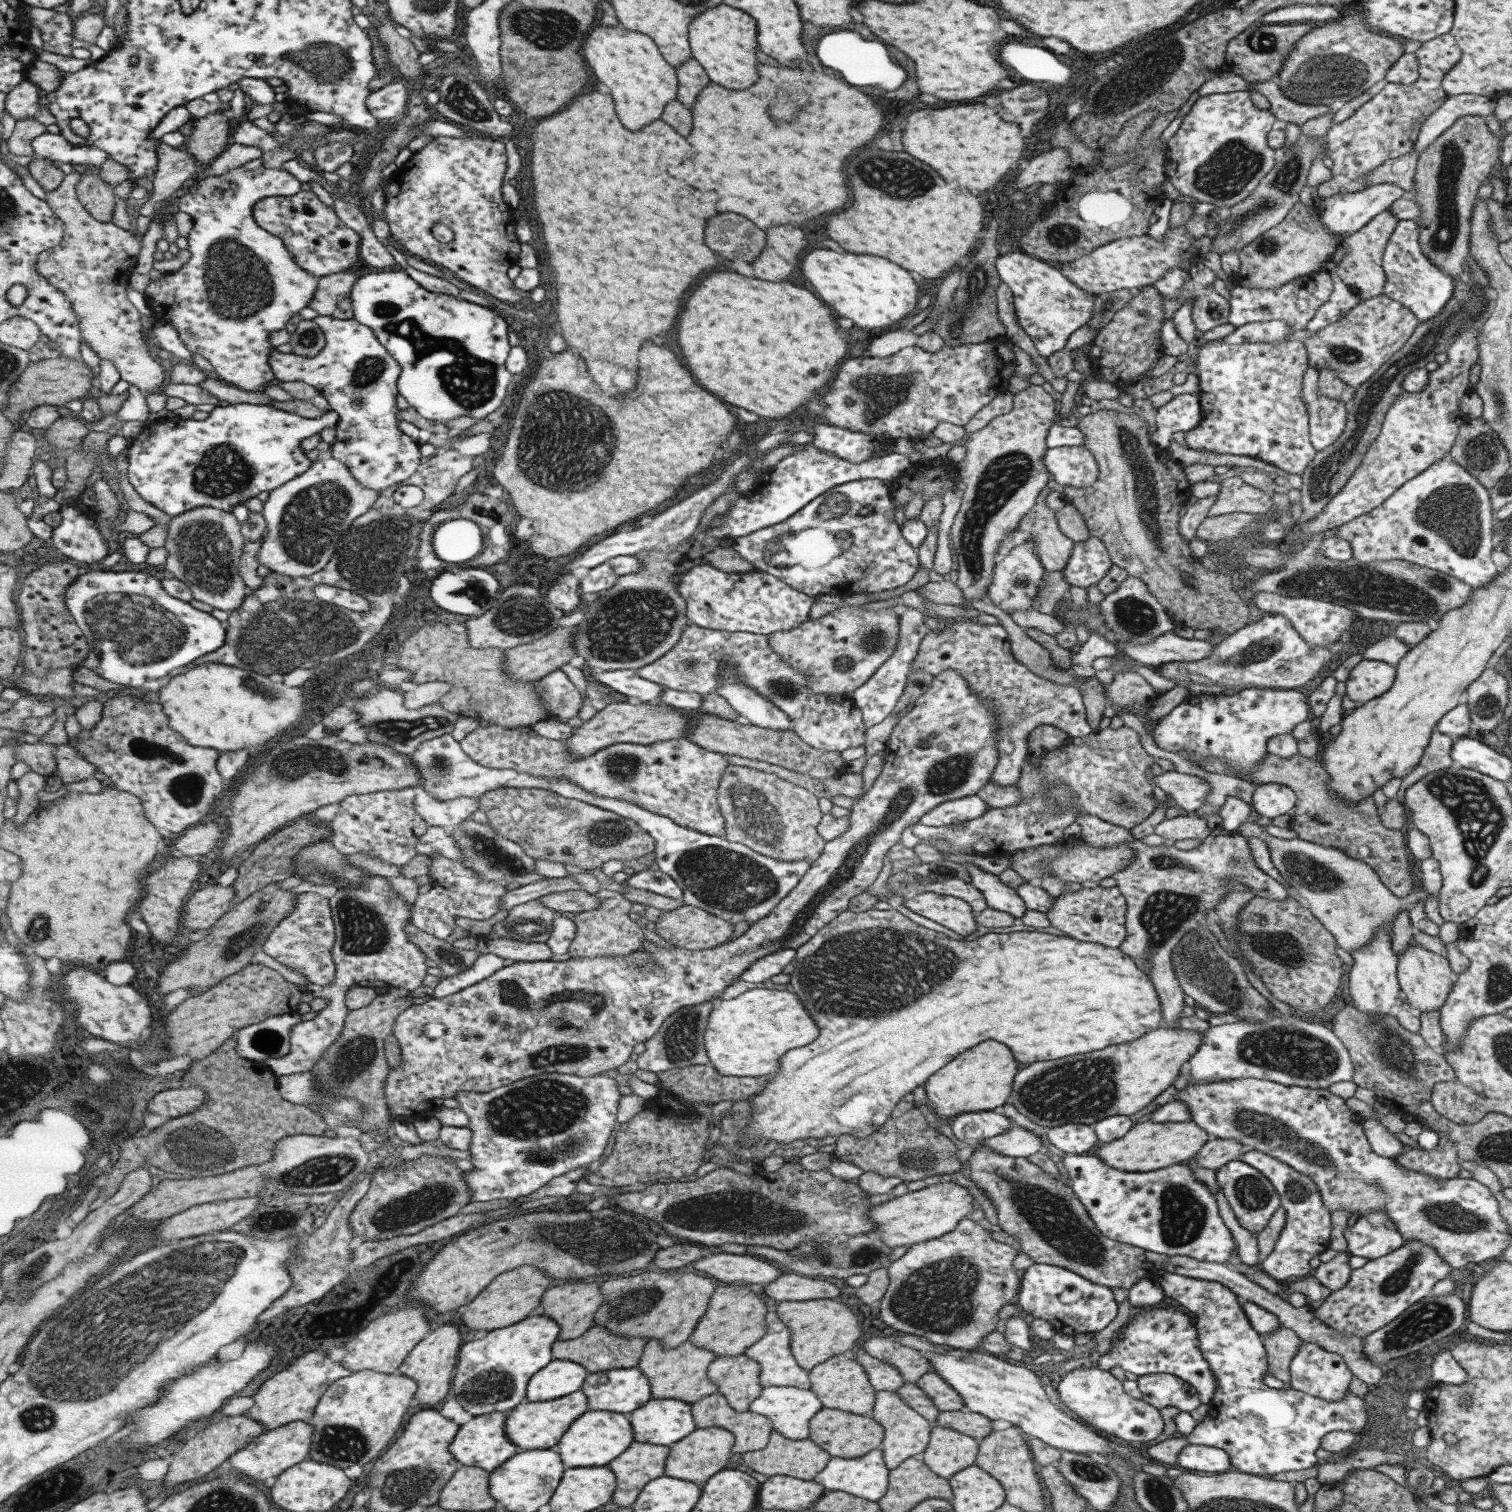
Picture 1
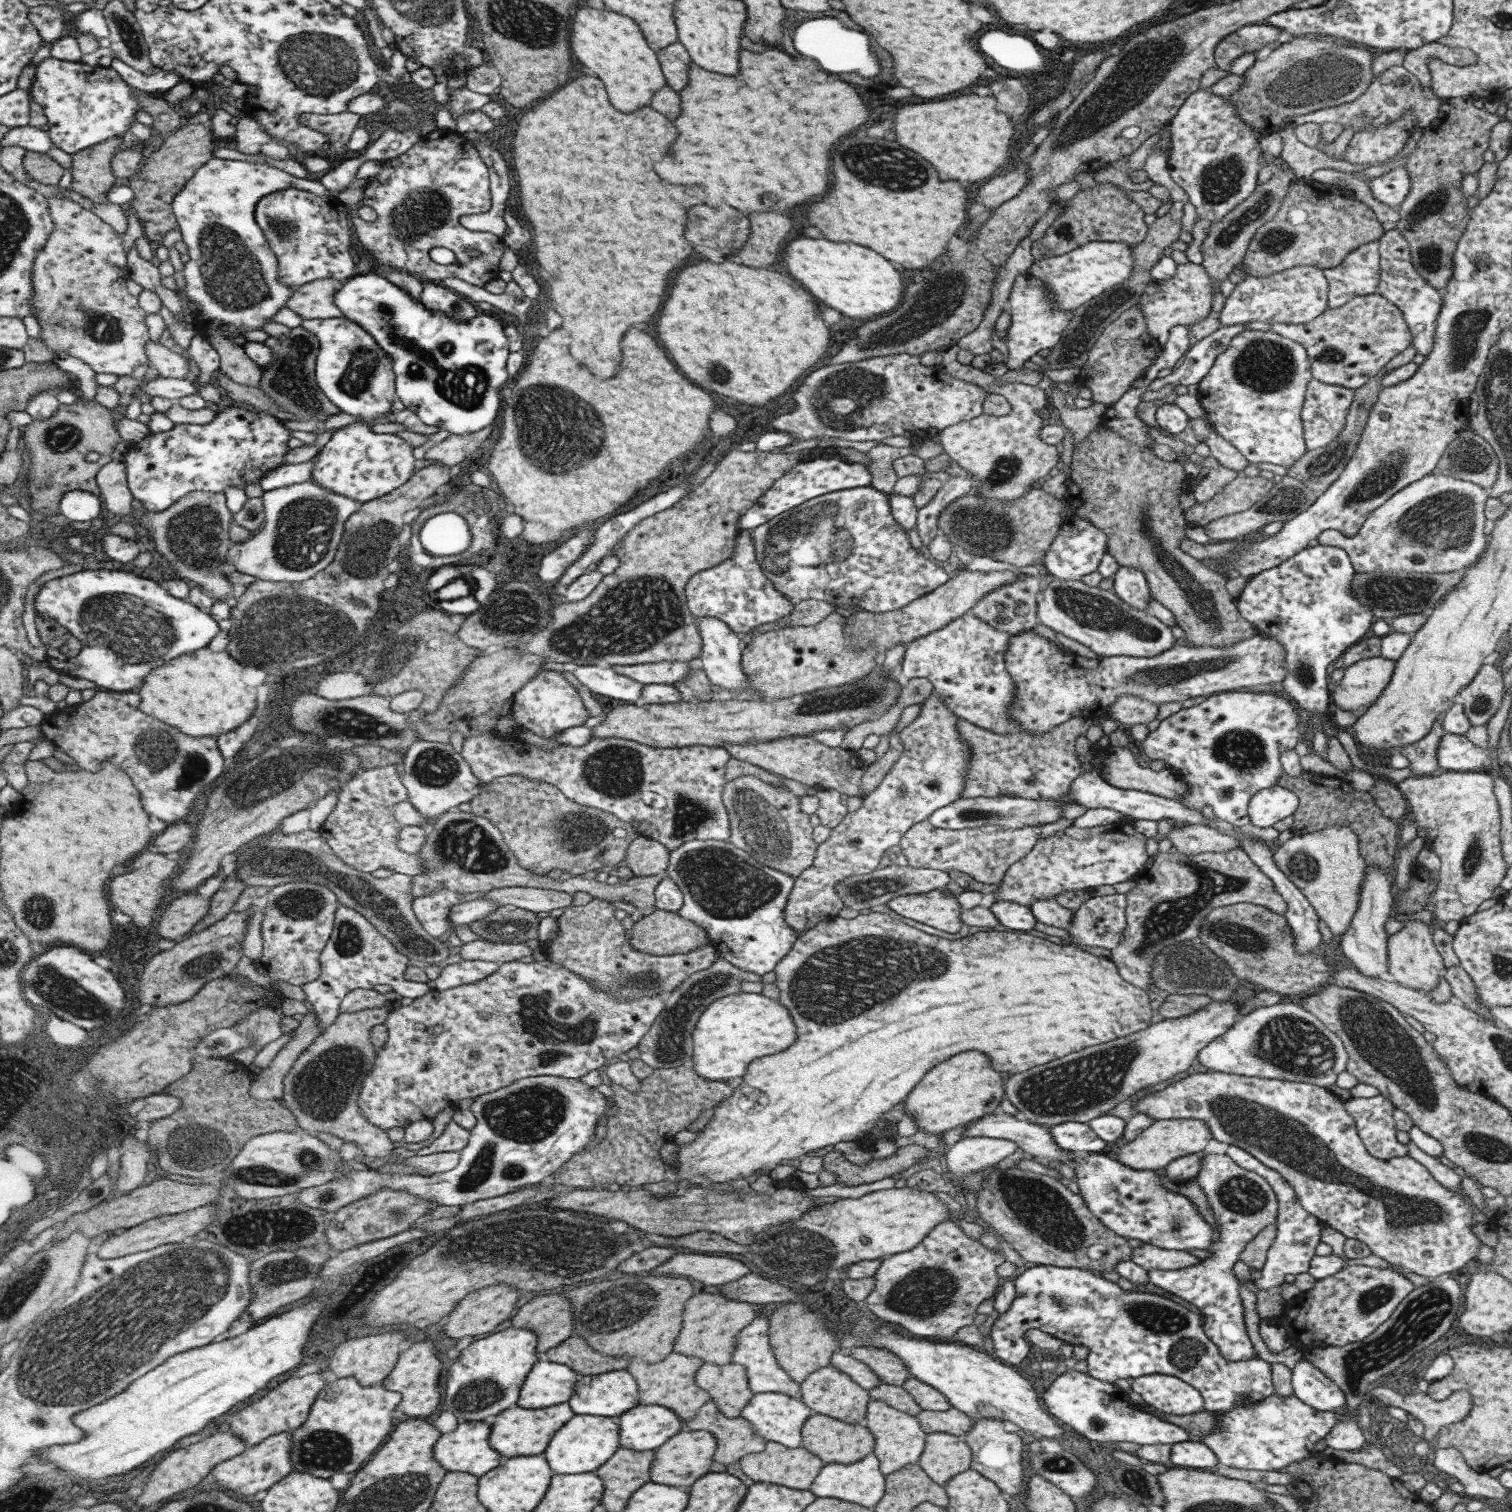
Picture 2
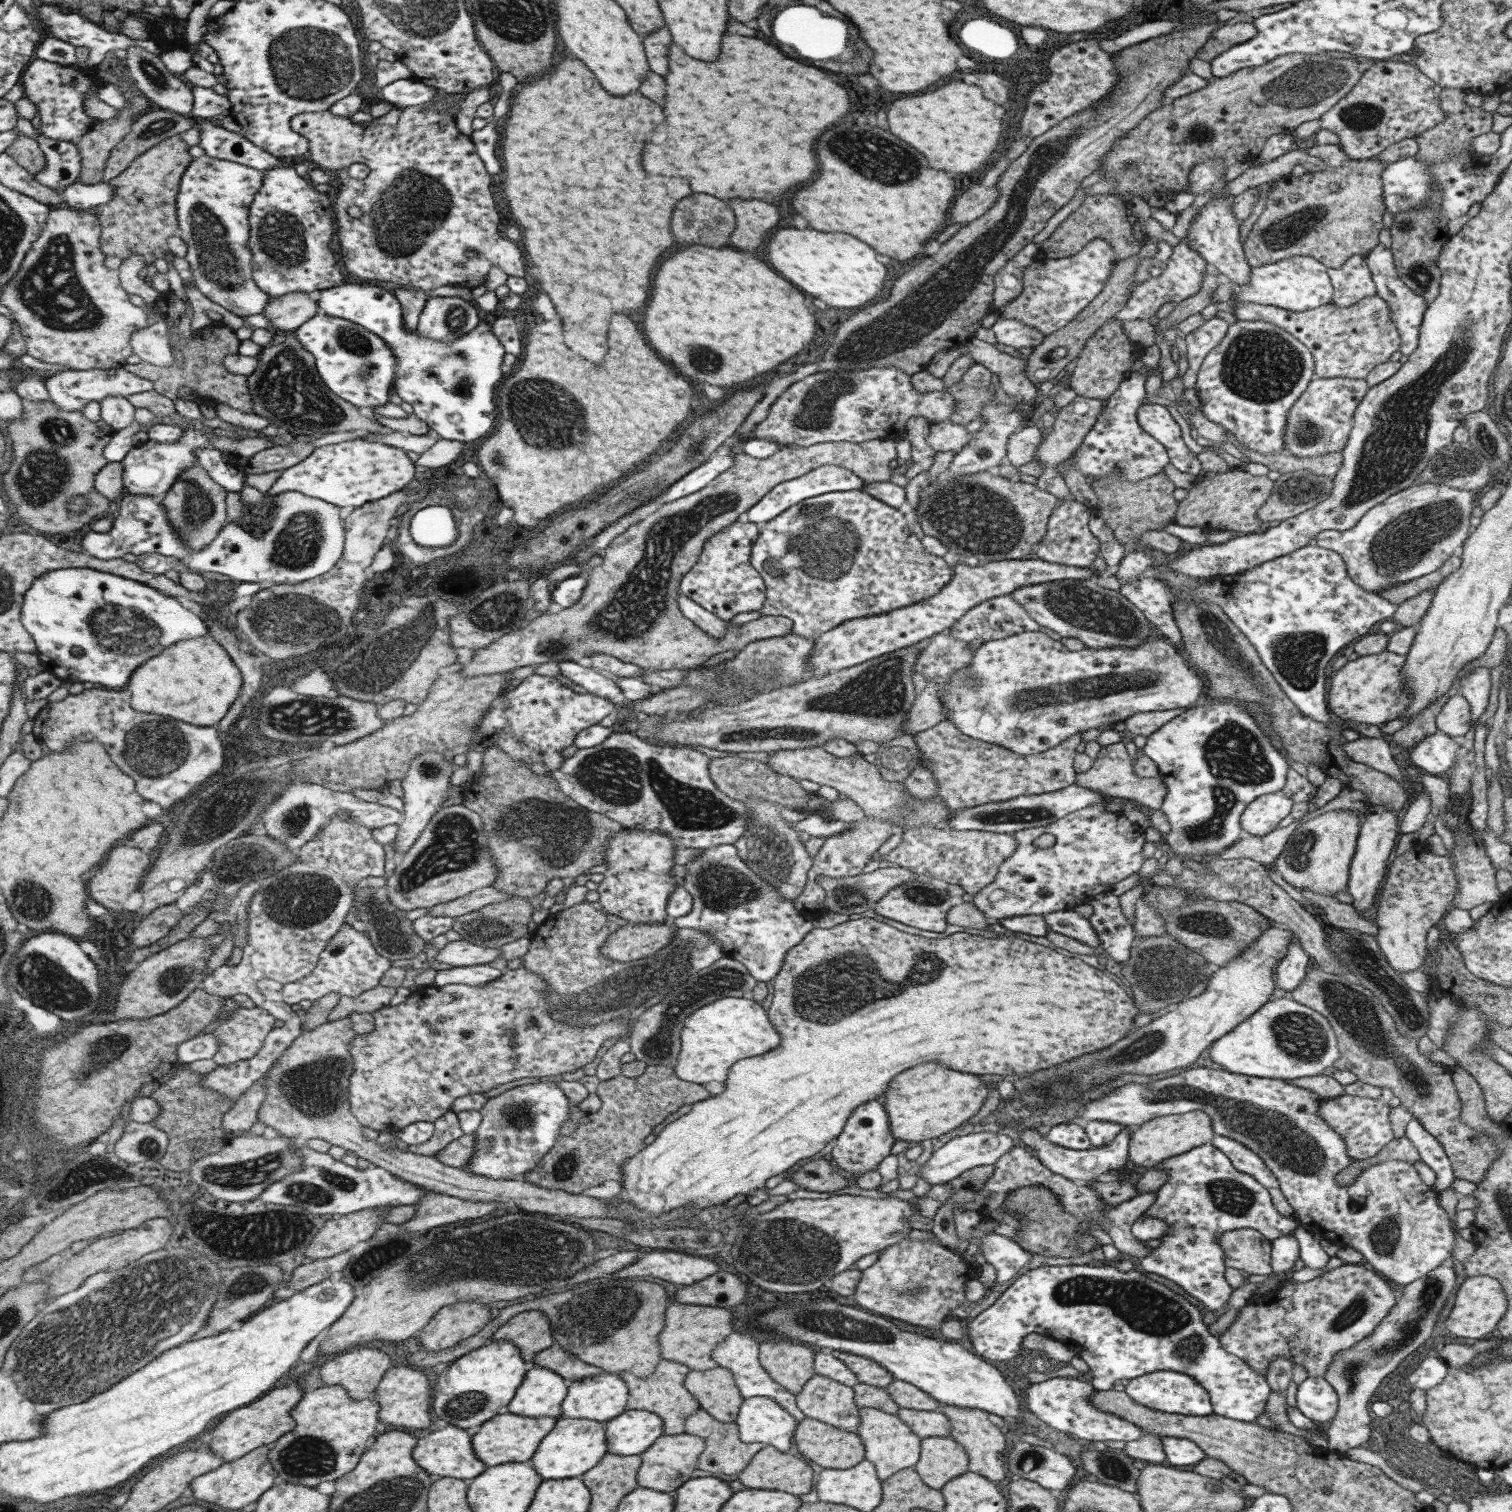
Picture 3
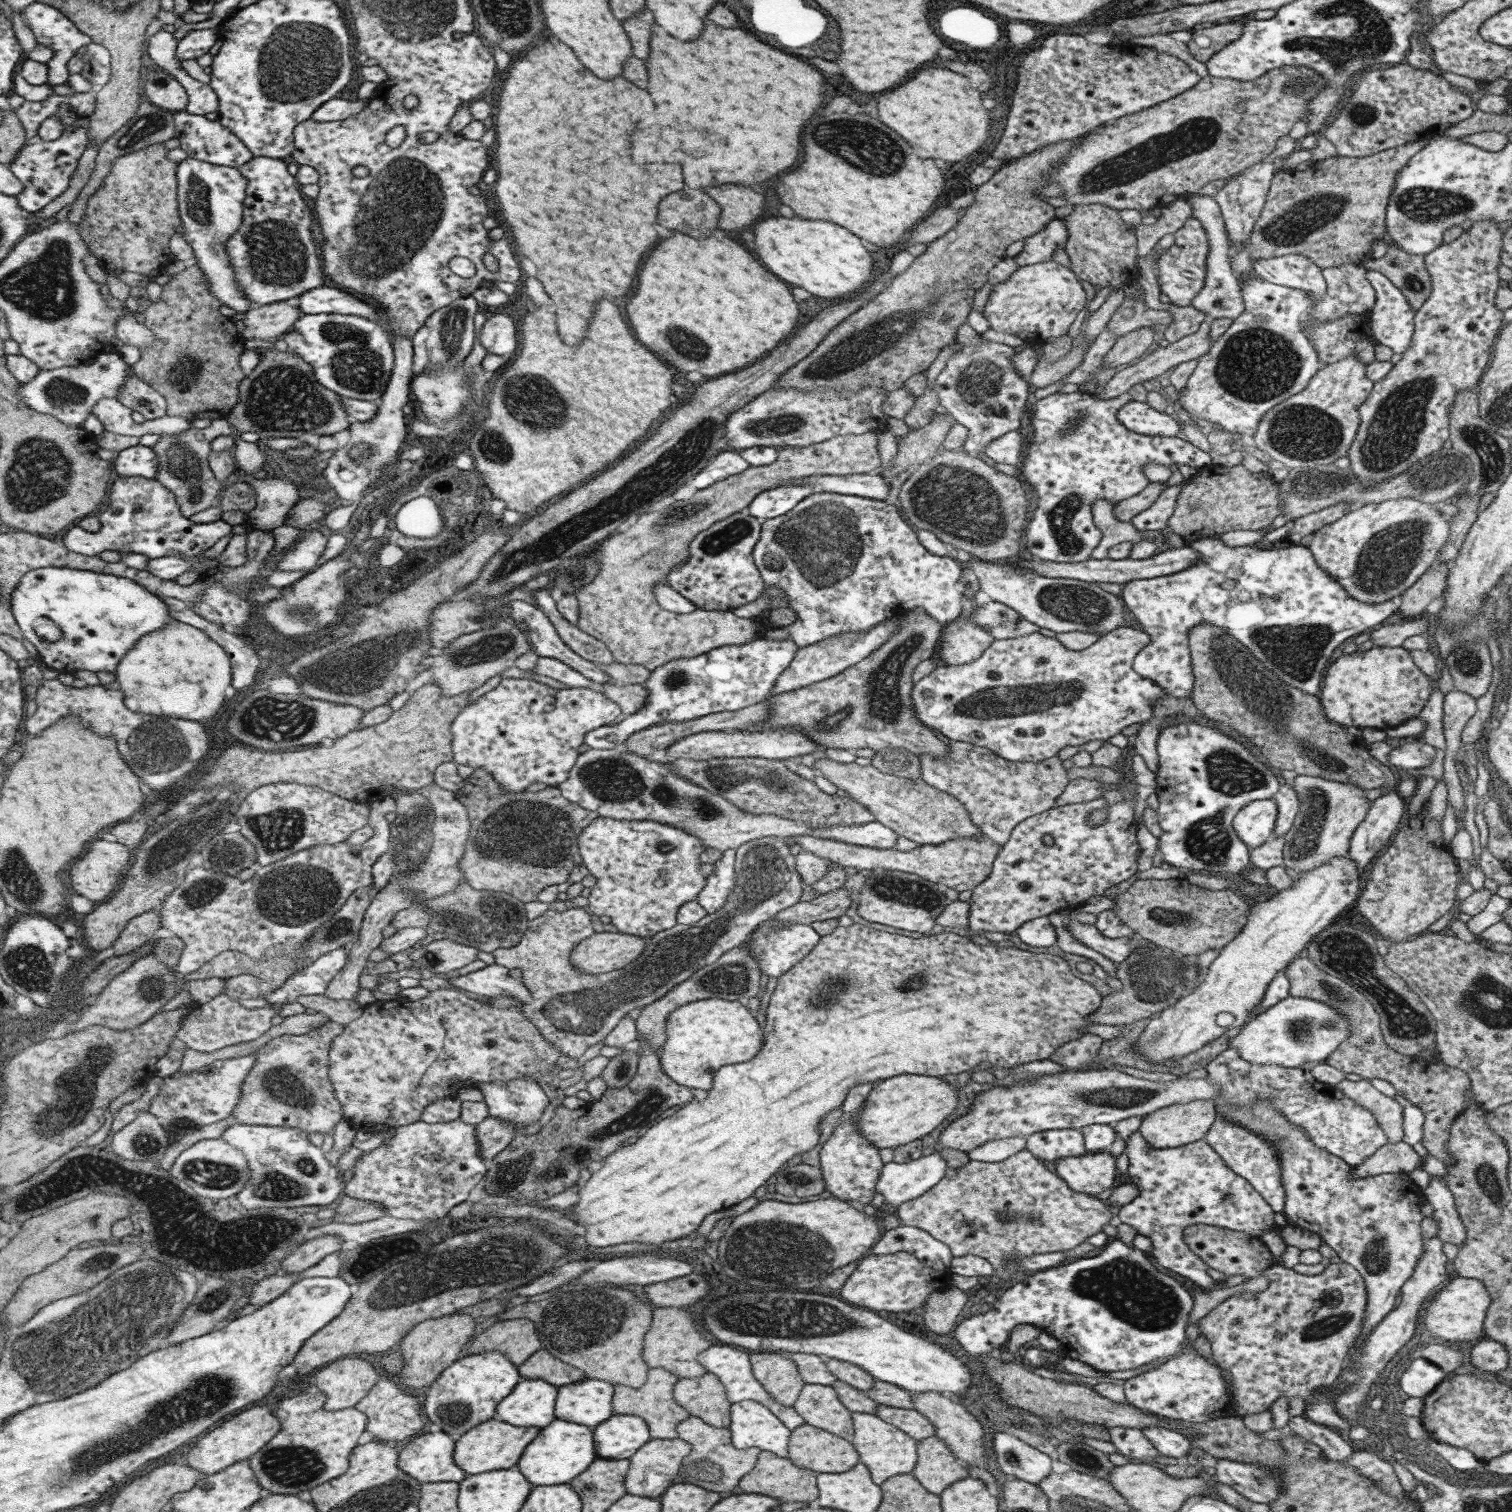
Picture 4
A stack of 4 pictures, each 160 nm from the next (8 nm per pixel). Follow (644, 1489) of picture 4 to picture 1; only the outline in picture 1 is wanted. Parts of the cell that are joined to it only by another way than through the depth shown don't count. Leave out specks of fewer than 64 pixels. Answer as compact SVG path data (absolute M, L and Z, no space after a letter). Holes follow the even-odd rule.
M722 1427L697 1428L681 1440L668 1445L669 1454L665 1459L663 1475L701 1485L715 1472L725 1469L728 1459L732 1455L730 1452L732 1444L733 1435Z

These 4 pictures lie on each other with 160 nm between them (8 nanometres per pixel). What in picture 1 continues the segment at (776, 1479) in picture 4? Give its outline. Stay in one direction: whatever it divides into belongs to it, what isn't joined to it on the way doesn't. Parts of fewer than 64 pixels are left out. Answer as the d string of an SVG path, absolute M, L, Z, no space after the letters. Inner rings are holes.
M771 1430L767 1444L761 1450L749 1451L742 1455L742 1461L751 1471L771 1477L774 1475L786 1475L811 1481L826 1466L830 1456L825 1450L820 1449L809 1438L803 1440L789 1440L778 1432Z

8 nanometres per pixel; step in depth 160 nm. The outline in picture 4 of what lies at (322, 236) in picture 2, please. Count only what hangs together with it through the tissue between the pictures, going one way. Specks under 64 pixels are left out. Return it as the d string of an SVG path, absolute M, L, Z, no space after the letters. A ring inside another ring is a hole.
M255 156L239 168L249 182L244 217L241 229L226 245L238 285L255 306L294 301L310 290L325 286L328 278L321 270L321 256L313 242L312 201L301 193L296 175L287 166L281 159Z

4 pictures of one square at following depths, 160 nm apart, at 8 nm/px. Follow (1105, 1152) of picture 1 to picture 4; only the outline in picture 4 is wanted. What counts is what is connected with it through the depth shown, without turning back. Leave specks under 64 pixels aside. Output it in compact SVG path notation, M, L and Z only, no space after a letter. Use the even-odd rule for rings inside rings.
M1213 1100L1189 1101L1175 1103L1173 1106L1165 1106L1161 1110L1155 1110L1151 1114L1144 1115L1138 1131L1154 1149L1172 1149L1199 1140L1210 1129L1216 1118Z

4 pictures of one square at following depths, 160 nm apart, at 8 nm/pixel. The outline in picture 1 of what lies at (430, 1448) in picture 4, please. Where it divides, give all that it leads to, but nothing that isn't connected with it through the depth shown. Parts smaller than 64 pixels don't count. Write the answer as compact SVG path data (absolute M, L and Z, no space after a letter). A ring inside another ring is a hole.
M508 1411L493 1412L476 1416L460 1426L458 1436L451 1444L451 1451L454 1452L455 1459L459 1460L461 1466L475 1466L493 1472L521 1453L521 1448L511 1442L506 1433L507 1417L509 1417Z

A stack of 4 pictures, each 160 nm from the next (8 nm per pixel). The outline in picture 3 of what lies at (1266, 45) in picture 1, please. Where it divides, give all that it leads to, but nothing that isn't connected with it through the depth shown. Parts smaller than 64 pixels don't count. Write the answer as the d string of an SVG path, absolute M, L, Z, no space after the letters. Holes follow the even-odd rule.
M1239 22L1233 26L1221 26L1209 34L1195 57L1209 63L1215 59L1215 56L1227 52L1231 46L1251 40L1255 34L1257 34L1257 29L1253 27L1253 24L1247 24L1247 22Z

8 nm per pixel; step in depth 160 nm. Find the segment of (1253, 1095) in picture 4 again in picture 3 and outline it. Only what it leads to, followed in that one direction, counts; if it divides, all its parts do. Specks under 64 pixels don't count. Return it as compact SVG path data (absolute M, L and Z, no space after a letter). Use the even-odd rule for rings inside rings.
M1381 1088L1380 1097L1375 1099L1344 1094L1321 1101L1320 1105L1319 1117L1343 1139L1347 1156L1353 1161L1372 1157L1382 1146L1394 1138L1389 1112L1391 1108L1400 1105L1400 1100L1389 1088Z

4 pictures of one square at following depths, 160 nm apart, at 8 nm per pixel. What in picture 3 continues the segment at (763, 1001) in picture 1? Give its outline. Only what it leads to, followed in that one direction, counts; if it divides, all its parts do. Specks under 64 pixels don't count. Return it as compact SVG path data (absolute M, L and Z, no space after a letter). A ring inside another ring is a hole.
M723 997L695 1010L680 1028L680 1048L675 1076L700 1085L724 1082L730 1066L743 1058L765 1054L779 1046L779 1033L769 1023L767 1012L752 999Z

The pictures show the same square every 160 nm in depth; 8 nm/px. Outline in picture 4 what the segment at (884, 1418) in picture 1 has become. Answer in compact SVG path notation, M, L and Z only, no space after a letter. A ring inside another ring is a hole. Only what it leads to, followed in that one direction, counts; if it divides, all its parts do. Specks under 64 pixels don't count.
M852 1412L853 1434L851 1443L859 1456L858 1463L862 1463L868 1470L871 1481L881 1485L887 1478L899 1474L911 1474L917 1462L916 1440L905 1434L892 1424L874 1414Z

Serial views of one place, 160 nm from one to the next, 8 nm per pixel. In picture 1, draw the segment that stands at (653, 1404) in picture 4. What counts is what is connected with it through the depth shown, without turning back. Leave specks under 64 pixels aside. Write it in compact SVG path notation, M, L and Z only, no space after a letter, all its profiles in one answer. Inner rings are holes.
M648 1339L637 1367L649 1379L651 1399L675 1398L691 1405L717 1390L706 1375L707 1365L715 1357L712 1352L695 1346L689 1340L678 1344L675 1348L667 1349L662 1348L658 1340Z

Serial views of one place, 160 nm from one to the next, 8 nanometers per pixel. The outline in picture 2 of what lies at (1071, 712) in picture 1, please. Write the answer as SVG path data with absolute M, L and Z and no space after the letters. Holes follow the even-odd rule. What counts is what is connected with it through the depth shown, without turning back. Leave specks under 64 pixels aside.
M967 612L947 623L943 628L909 642L904 650L899 669L905 678L926 678L932 684L932 692L936 692L942 698L942 703L947 710L955 716L997 734L1016 733L1020 730L1018 722L1010 718L1010 708L1013 706L1012 700L1016 688L1005 672L1002 659L1003 650L1006 649L1007 640L1011 635L1003 631L995 631L995 628L991 628L986 622Z

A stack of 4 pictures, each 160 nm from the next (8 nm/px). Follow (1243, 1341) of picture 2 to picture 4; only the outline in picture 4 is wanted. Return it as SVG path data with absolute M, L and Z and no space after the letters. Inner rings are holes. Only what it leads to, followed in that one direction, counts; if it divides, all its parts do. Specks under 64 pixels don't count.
M1135 1130L1124 1142L1124 1152L1128 1160L1127 1176L1131 1180L1130 1183L1138 1188L1138 1194L1131 1202L1116 1209L1115 1223L1128 1224L1137 1233L1146 1236L1148 1247L1145 1253L1150 1256L1151 1261L1186 1277L1195 1283L1197 1288L1215 1289L1217 1282L1205 1273L1208 1266L1182 1242L1183 1229L1201 1224L1260 1236L1263 1231L1274 1226L1274 1212L1271 1207L1245 1178L1241 1178L1229 1168L1202 1138L1172 1149L1154 1149L1147 1144L1141 1133Z

